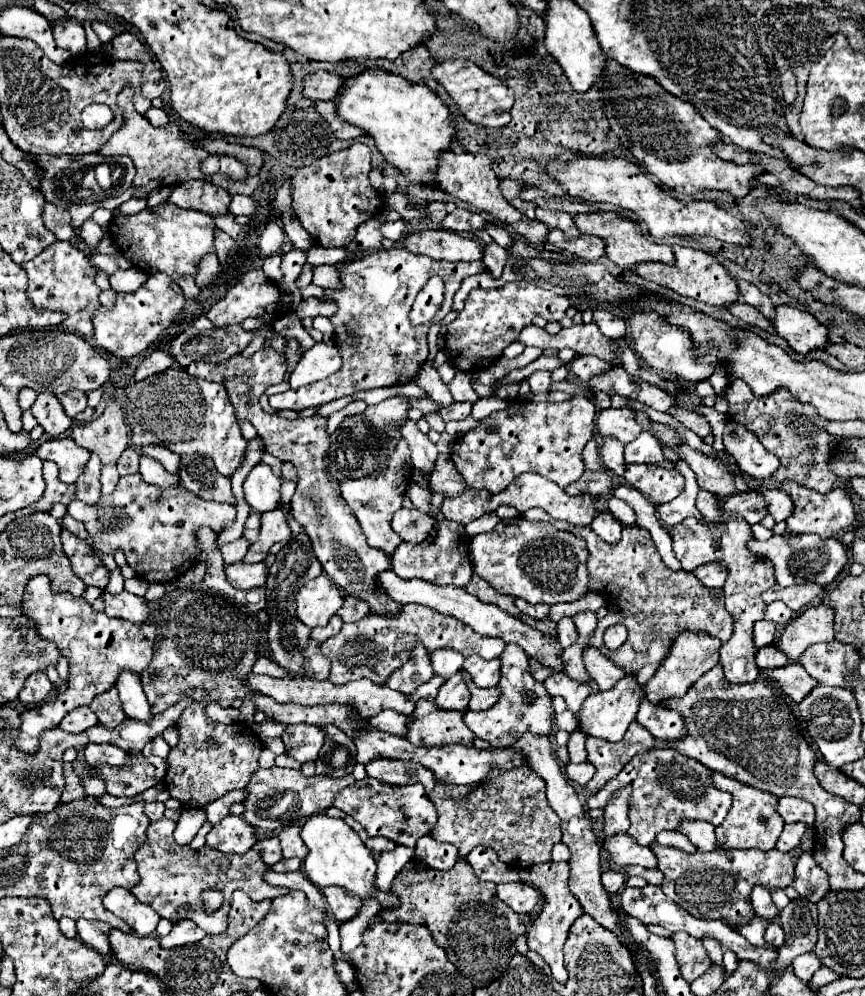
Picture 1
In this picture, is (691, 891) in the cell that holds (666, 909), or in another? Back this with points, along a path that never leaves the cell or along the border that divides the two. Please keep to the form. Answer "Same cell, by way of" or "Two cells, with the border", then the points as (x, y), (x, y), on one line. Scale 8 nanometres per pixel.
Two cells, with the border (661, 886), (664, 894), (670, 900), (677, 902), (677, 905), (682, 906), (692, 916), (702, 920), (721, 920), (738, 930)

